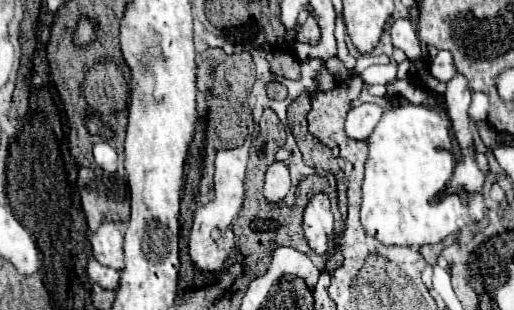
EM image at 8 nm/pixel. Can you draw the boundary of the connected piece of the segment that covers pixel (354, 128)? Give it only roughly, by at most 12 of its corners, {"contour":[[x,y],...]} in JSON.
{"contour":[[362,103],[348,111],[346,133],[368,139],[386,107]]}

